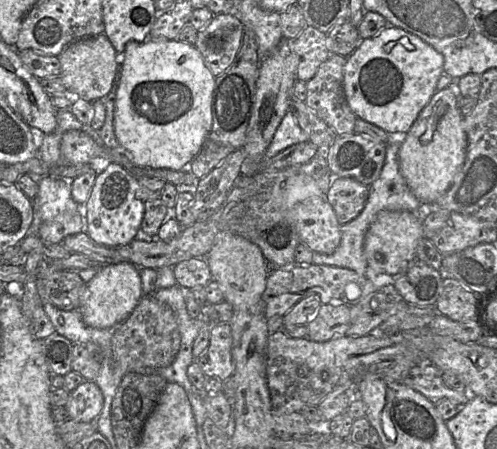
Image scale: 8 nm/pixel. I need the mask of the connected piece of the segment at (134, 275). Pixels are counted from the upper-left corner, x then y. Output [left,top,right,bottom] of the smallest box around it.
[82,261,143,328]

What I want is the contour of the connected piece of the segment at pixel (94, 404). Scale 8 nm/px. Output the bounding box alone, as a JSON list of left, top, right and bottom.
[64,381,104,422]

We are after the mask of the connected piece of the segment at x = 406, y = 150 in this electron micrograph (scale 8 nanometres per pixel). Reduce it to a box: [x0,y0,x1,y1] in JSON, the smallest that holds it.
[399,87,468,205]

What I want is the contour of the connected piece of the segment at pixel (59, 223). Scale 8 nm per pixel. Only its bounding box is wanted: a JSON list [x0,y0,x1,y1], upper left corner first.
[30,176,83,244]

